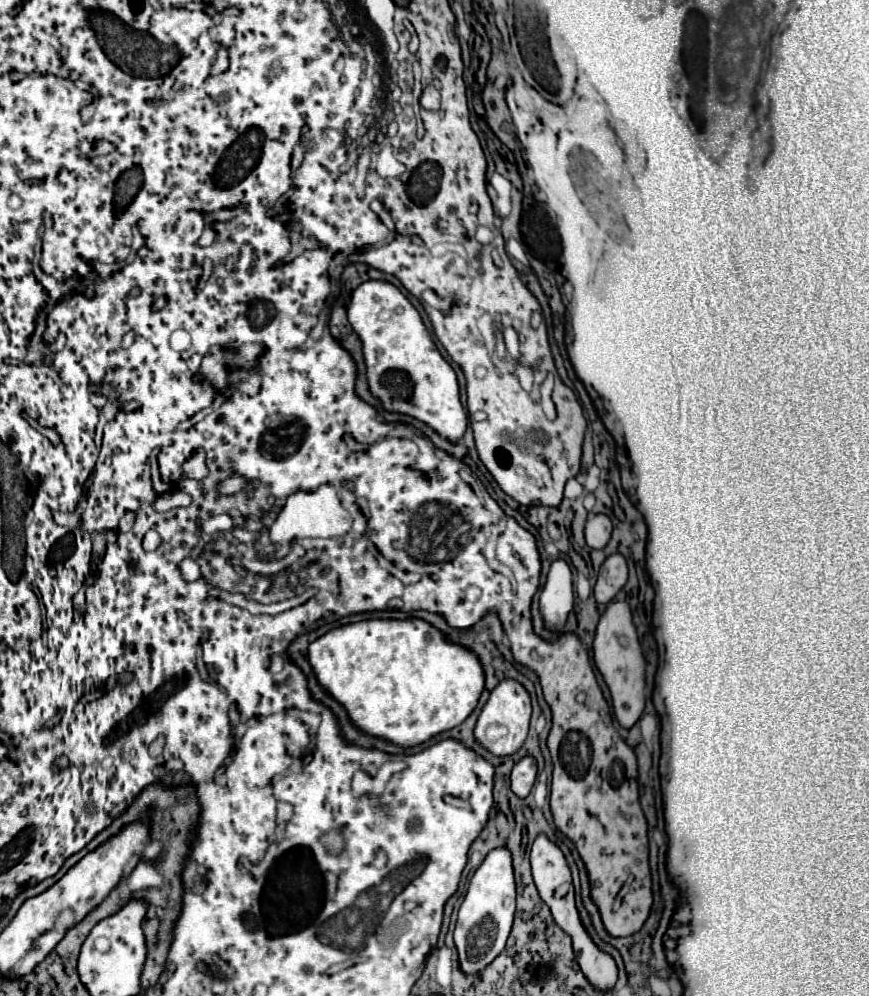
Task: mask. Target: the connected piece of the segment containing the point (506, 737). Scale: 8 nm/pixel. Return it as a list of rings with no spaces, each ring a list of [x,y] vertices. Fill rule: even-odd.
[[[504,679],[496,685],[484,709],[480,711],[480,717],[474,727],[474,737],[484,749],[488,749],[496,757],[514,755],[522,747],[528,735],[530,715],[532,715],[532,705],[530,705],[530,695],[526,693],[526,689],[512,679]]]

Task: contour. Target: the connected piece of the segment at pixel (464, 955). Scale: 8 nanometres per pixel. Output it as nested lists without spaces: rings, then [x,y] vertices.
[[[498,847],[490,851],[484,859],[484,863],[474,871],[468,891],[464,895],[464,901],[458,909],[456,929],[454,929],[454,945],[458,951],[458,963],[460,971],[464,975],[476,975],[486,965],[492,963],[496,955],[506,945],[506,939],[512,929],[516,911],[516,883],[514,883],[514,871],[512,871],[512,859],[510,851],[506,847]]]

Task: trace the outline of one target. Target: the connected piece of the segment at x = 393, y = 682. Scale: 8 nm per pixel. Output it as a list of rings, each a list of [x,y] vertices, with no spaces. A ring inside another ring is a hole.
[[[372,619],[336,627],[310,643],[308,661],[322,685],[348,713],[350,721],[370,737],[380,737],[398,747],[414,747],[434,735],[460,725],[476,707],[484,689],[484,671],[474,653],[448,643],[438,629],[422,619]]]

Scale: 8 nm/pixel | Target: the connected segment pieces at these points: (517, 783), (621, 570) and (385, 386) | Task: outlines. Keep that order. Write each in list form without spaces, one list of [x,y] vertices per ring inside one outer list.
[[[532,757],[520,759],[510,773],[510,791],[524,799],[536,781],[536,761]]]
[[[620,553],[610,555],[598,573],[596,585],[594,585],[594,599],[596,603],[610,603],[616,593],[626,585],[628,581],[628,567],[626,567],[626,559]]]
[[[386,281],[362,283],[350,299],[348,321],[362,341],[368,389],[388,413],[410,415],[450,443],[460,443],[468,427],[468,415],[460,403],[456,373],[436,351],[418,311]]]

